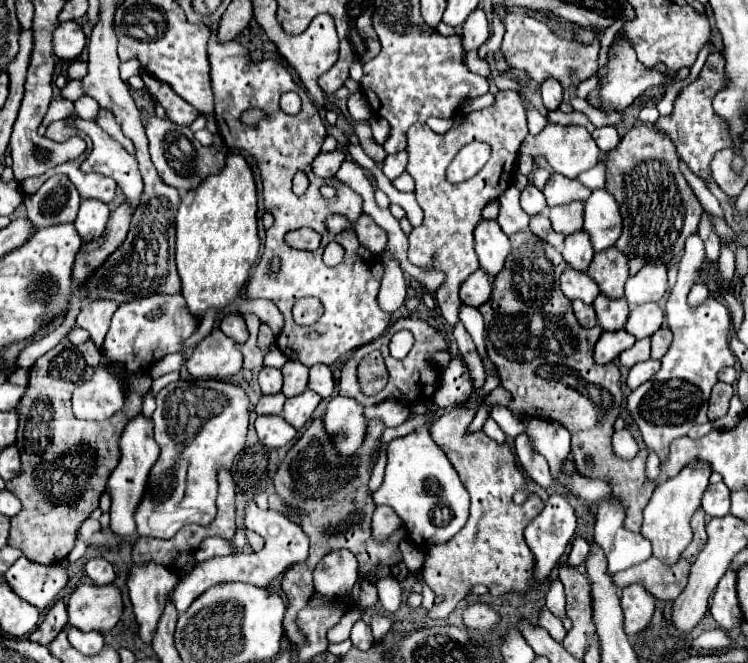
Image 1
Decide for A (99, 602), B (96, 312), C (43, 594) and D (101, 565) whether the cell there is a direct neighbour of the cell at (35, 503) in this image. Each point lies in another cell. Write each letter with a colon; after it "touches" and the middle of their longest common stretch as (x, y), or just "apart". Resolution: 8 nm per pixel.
A: apart
B: touches (94, 344)
C: touches (40, 562)
D: apart

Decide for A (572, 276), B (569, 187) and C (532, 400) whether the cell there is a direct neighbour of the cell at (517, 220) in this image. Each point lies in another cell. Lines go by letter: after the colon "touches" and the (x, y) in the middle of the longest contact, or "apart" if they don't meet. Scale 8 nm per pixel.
A: apart
B: apart
C: touches (517, 231)

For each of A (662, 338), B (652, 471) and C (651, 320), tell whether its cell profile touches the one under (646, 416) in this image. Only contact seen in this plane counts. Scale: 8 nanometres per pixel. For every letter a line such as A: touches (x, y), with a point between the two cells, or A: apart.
A: touches (671, 341)
B: touches (656, 453)
C: touches (663, 313)

